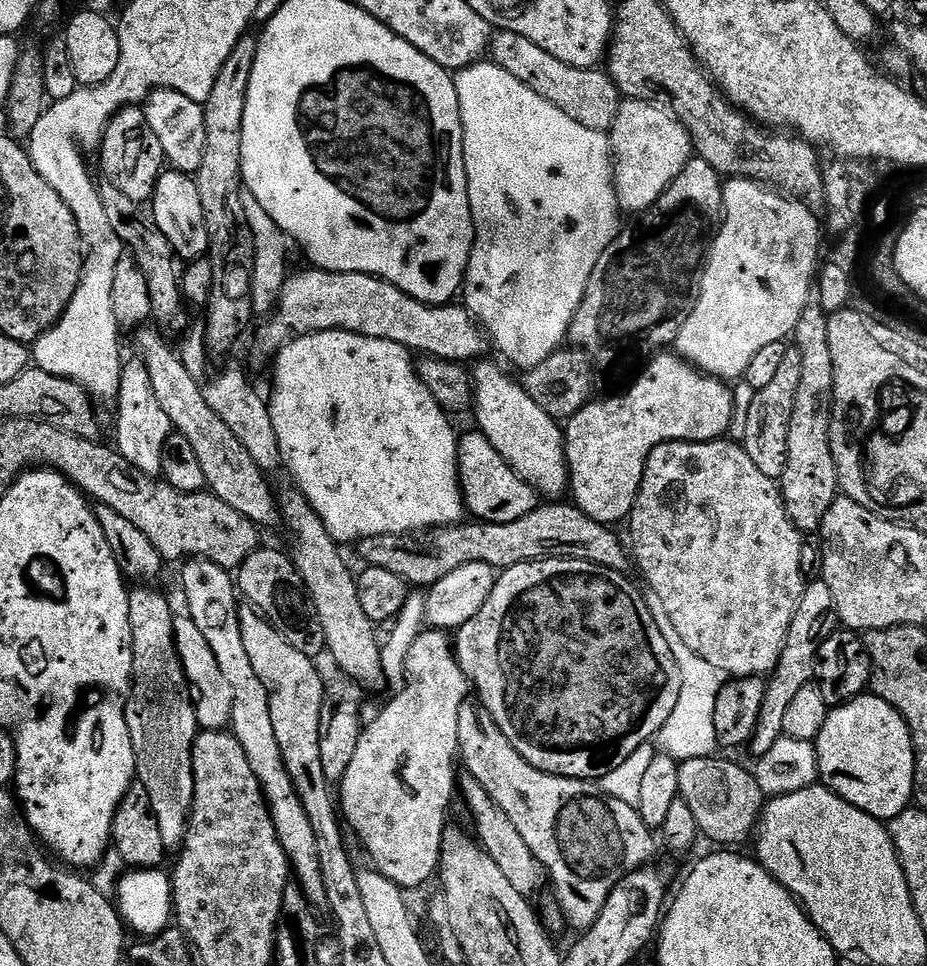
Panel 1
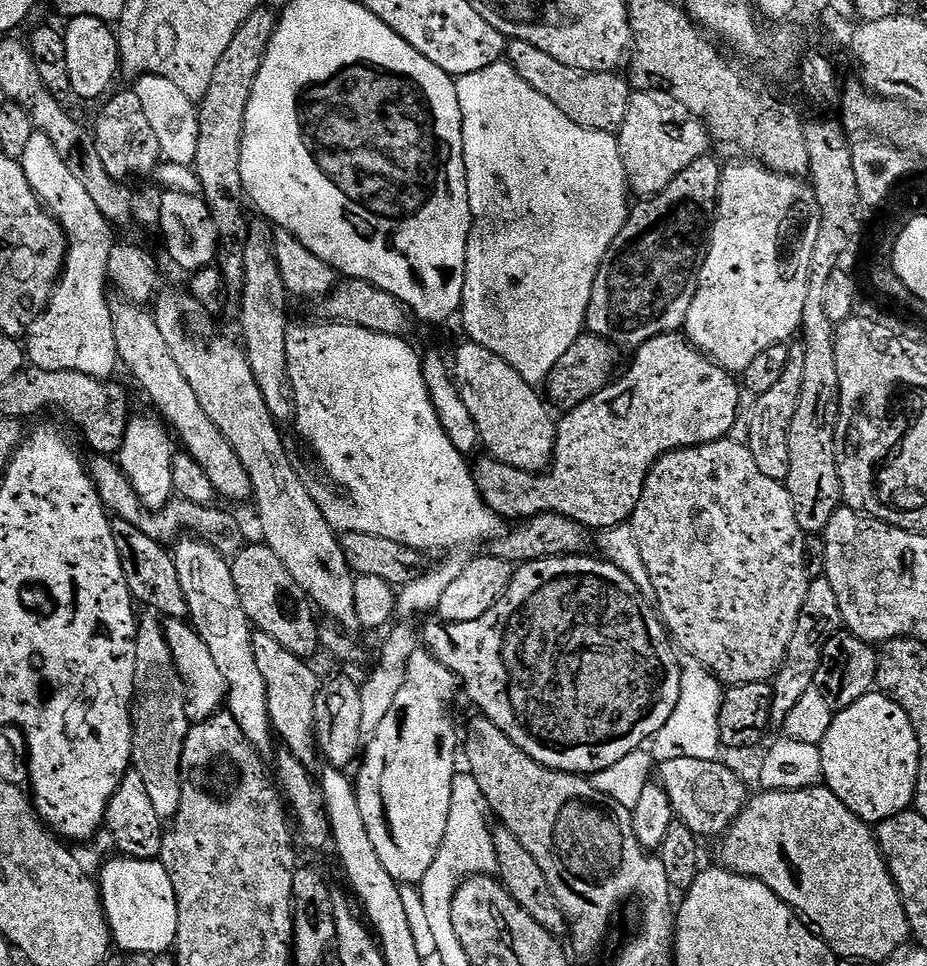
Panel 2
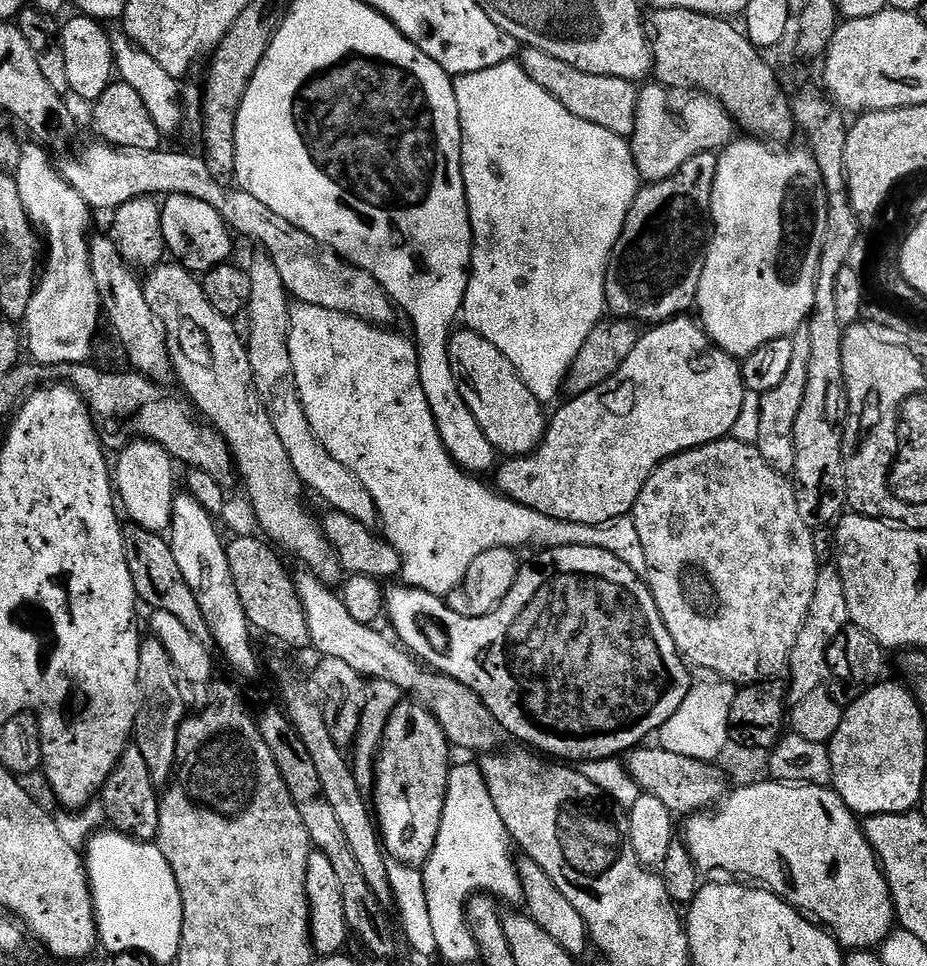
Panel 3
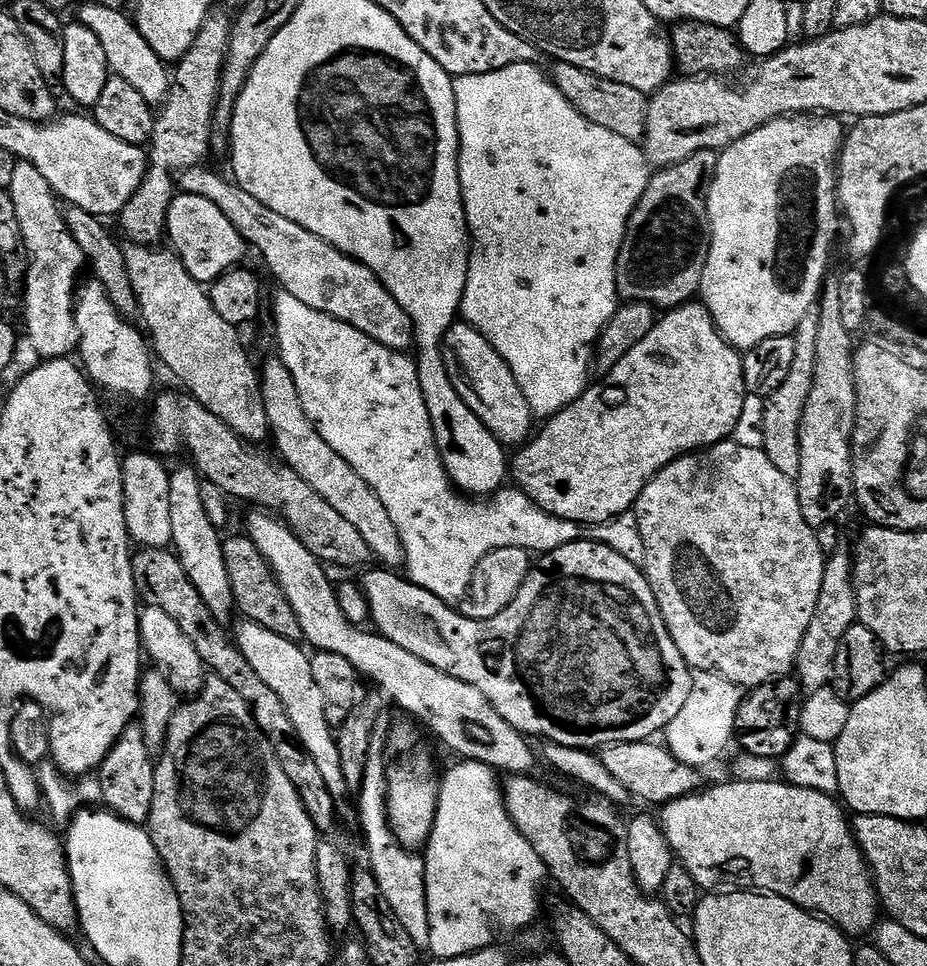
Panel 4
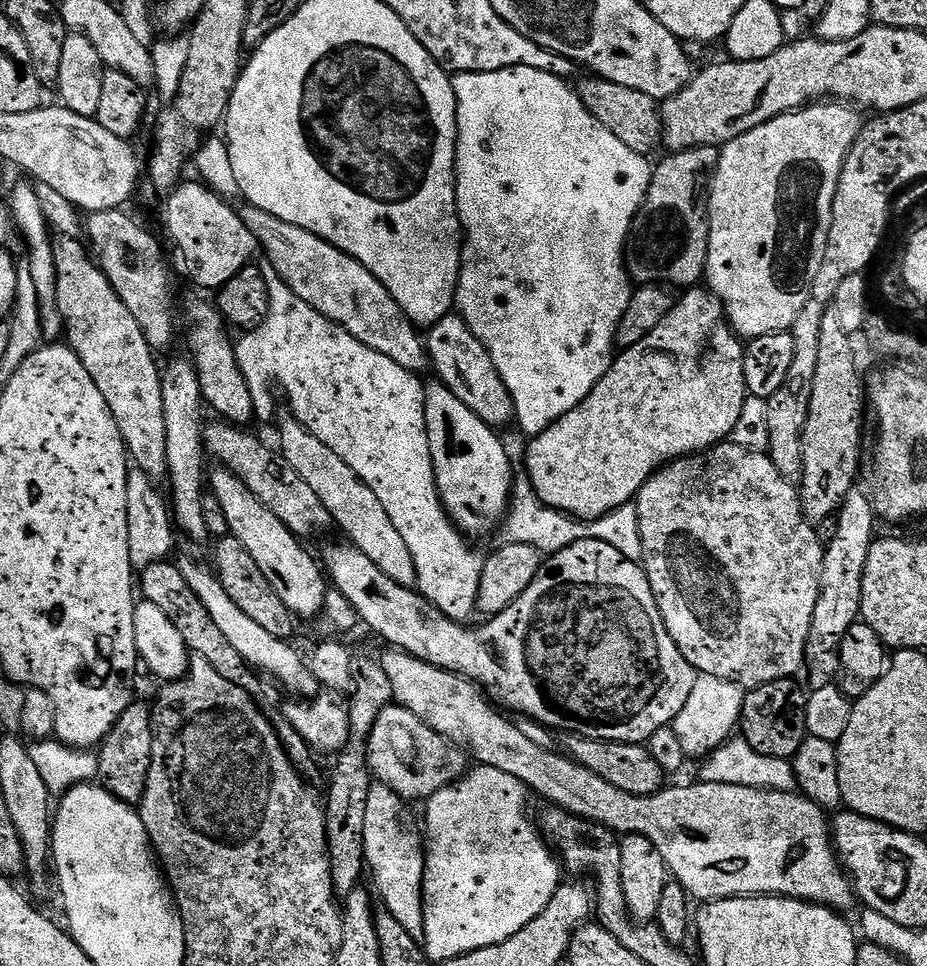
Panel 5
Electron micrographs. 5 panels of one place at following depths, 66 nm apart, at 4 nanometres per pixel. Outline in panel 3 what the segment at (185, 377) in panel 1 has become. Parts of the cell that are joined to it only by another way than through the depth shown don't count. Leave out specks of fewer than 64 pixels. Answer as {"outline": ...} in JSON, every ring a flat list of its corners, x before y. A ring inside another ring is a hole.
{"outline":[[93,235,89,239,88,249,94,282,100,295,103,319,106,322,108,320,113,332,120,338,120,344,124,347,129,362,132,363,129,365,141,376,147,376,153,382,164,382,167,376,173,375,172,359,164,338,164,327,150,310,150,302,146,302,141,277,129,268,122,254,118,254,118,246,114,246,111,235]]}

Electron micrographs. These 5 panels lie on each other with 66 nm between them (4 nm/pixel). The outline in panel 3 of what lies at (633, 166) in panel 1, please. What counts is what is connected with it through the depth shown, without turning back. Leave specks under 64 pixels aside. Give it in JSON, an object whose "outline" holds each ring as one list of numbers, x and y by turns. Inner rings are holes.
{"outline":[[659,82,645,83,639,89,630,143,641,181,655,182,670,178,682,165,690,162,690,158,723,149,733,139,733,118,717,100,707,94,692,94,675,112,672,109,672,96,673,93]]}

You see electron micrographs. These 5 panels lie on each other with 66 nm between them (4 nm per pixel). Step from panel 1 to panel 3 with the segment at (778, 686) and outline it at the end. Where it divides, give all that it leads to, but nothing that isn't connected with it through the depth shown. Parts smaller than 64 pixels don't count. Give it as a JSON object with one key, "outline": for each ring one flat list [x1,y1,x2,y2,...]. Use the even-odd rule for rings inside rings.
{"outline":[[821,567,818,582,814,586,814,602,810,602,806,622,802,622,802,630,798,630,798,642,794,642,794,650,788,659,786,687,789,705,802,702,814,694,814,690,825,687,828,678,828,651,834,638,838,638,838,634,849,624,846,586,842,586,842,574,835,567]]}

